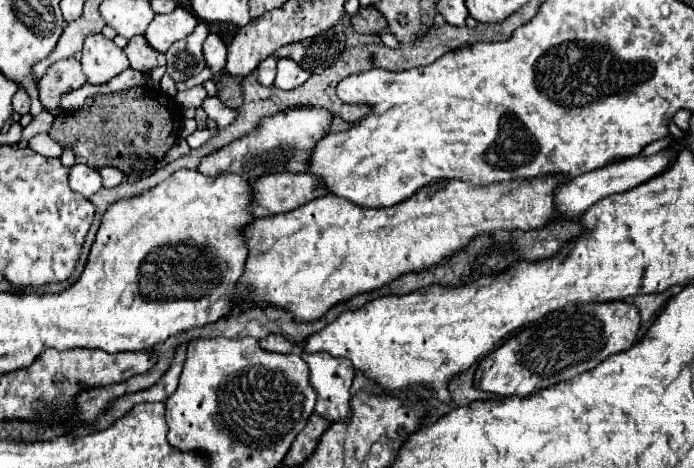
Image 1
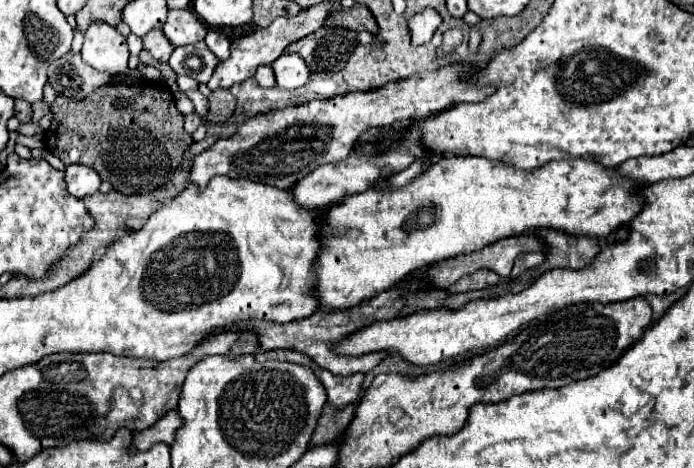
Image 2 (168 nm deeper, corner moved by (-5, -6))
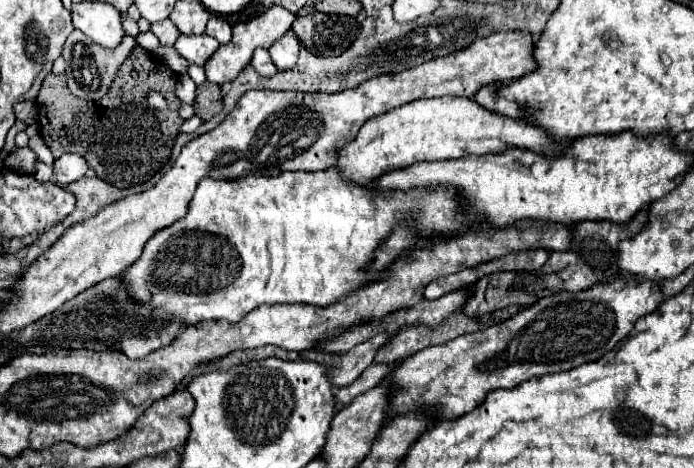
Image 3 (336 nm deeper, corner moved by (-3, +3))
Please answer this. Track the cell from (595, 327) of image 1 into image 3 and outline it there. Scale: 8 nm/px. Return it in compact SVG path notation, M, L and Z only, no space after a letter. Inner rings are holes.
M620 276L590 290L542 296L534 306L500 324L404 358L388 378L392 384L390 412L396 416L398 410L410 412L438 406L444 420L464 416L480 406L492 390L516 388L528 378L566 372L602 358L630 334L638 318L654 312L662 302L662 286L642 276Z

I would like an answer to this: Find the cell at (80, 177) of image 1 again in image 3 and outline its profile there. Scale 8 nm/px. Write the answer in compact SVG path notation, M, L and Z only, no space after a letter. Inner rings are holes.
M64 154L54 162L54 178L66 186L74 180L80 180L88 170L88 164L78 154Z

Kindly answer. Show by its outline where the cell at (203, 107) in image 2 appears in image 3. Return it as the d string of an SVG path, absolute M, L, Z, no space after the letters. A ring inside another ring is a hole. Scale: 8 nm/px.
M158 46L156 50L154 50L154 54L158 56L158 58L162 58L162 62L166 62L172 70L176 70L180 76L186 76L186 60L174 50L174 46Z

